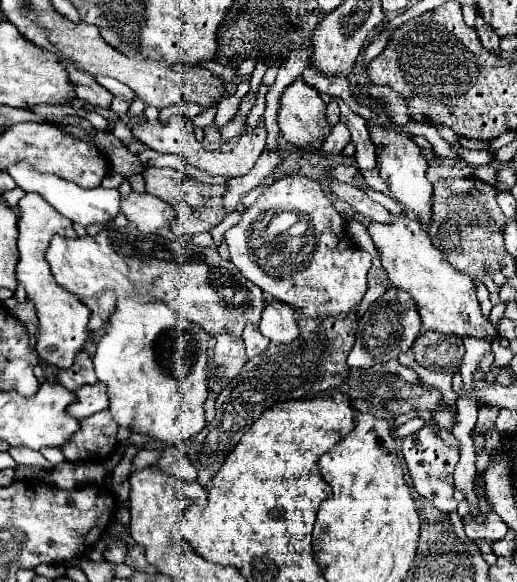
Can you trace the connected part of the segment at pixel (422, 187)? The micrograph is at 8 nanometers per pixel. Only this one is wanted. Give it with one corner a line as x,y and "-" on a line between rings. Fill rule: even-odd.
374,121
370,125
370,137
376,145
384,143
384,149
376,151
378,155
378,165
380,165
380,177
386,181
390,189
390,197
396,199
400,205
406,205
420,221
430,223
432,221
432,183
426,177
428,171
428,161
422,153
422,149
410,139
410,135
396,133
392,129
384,129
376,125

